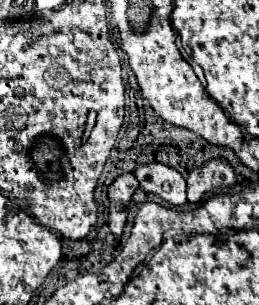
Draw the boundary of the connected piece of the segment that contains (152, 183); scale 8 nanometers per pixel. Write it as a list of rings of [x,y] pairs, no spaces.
[[[160,162],[142,164],[134,170],[134,176],[144,192],[158,194],[162,200],[174,206],[182,206],[186,202],[186,180],[172,166]]]

